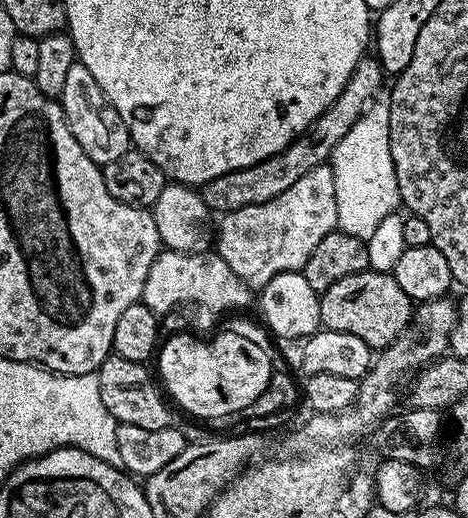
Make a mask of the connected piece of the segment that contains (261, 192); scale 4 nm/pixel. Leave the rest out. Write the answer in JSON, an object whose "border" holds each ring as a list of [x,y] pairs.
{"border":[[[364,56],[356,64],[348,84],[344,84],[344,92],[330,105],[309,128],[309,131],[297,138],[284,152],[276,156],[268,156],[268,160],[260,160],[260,164],[249,166],[236,172],[228,172],[224,176],[216,176],[216,180],[206,182],[200,188],[204,204],[215,215],[221,216],[228,212],[236,212],[240,208],[248,208],[252,204],[264,204],[280,192],[292,188],[296,180],[301,180],[312,168],[327,165],[330,155],[334,153],[336,144],[344,140],[348,128],[360,120],[360,116],[371,102],[379,97],[378,89],[382,86],[384,71],[377,57]]]}

